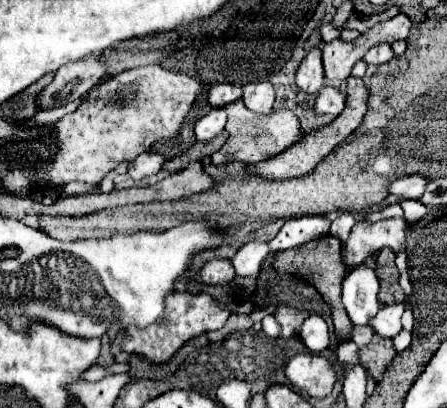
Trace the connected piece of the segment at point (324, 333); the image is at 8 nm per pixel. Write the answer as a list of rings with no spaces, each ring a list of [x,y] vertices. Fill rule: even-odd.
[[[312,314],[304,320],[302,328],[300,328],[300,338],[304,340],[304,344],[308,346],[308,350],[312,352],[322,352],[324,348],[328,348],[330,344],[330,332],[328,332],[328,324],[324,322],[322,316]]]

